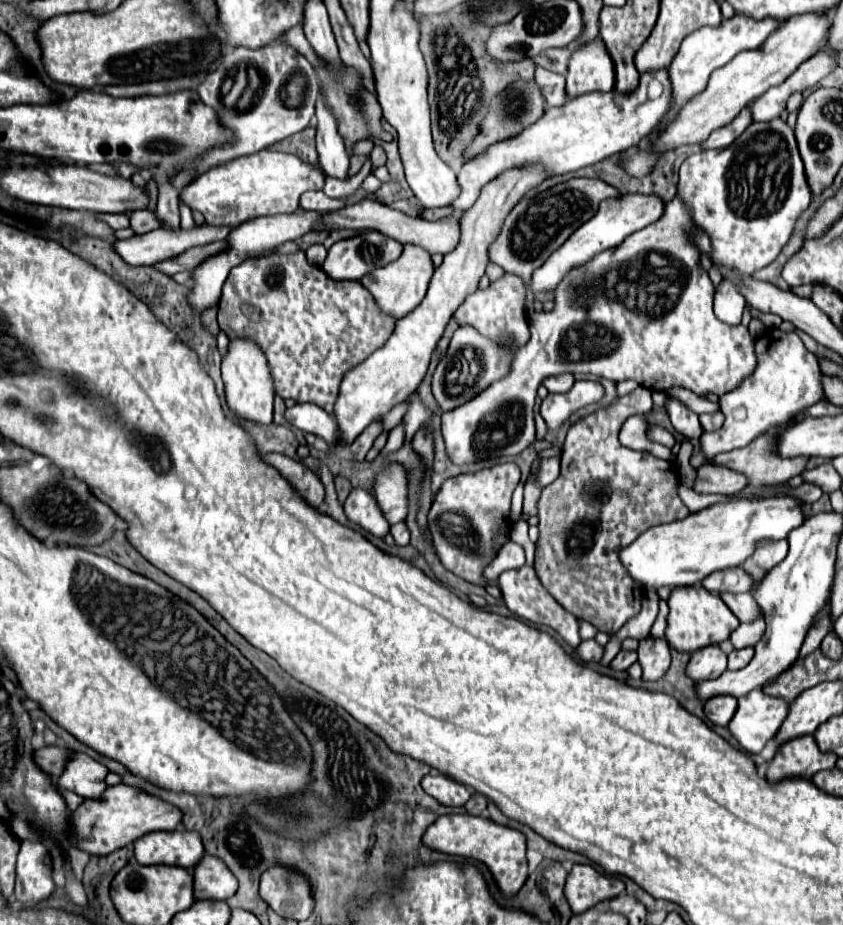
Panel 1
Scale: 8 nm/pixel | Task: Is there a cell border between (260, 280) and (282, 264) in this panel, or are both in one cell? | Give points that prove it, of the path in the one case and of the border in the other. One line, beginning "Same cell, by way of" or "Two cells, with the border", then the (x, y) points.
Same cell, by way of (261, 270)

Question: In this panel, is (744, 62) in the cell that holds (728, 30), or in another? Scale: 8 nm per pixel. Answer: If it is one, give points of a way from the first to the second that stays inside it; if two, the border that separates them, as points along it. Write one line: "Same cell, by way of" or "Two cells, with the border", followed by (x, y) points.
Two cells, with the border (709, 80), (713, 71), (728, 65), (729, 61), (732, 61), (739, 53), (758, 49), (773, 32)

